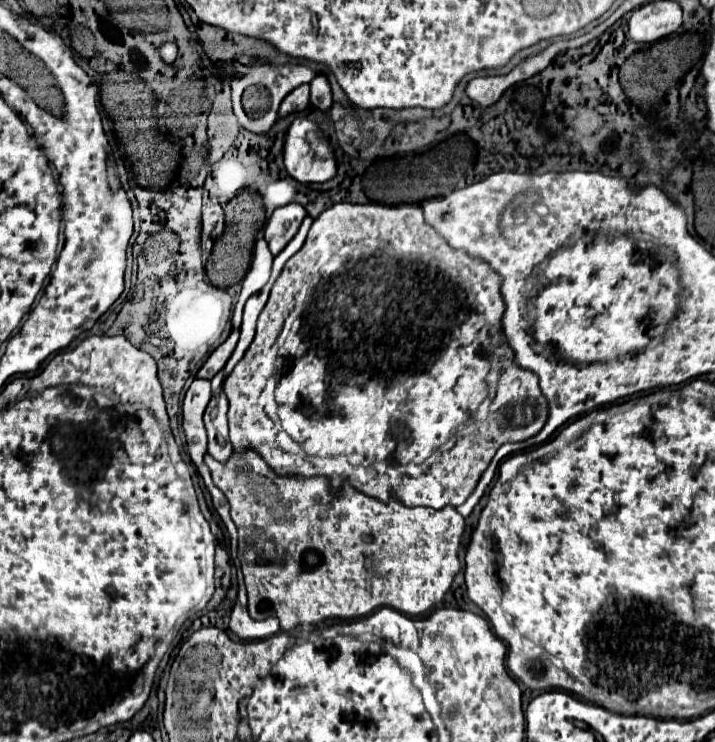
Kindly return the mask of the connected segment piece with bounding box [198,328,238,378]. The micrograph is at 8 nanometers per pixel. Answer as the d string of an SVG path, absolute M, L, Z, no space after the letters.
M232 328L232 332L228 334L228 338L208 356L208 360L204 362L204 366L198 370L198 376L200 378L214 378L216 372L220 372L224 368L224 364L230 358L236 342L238 342L238 328Z

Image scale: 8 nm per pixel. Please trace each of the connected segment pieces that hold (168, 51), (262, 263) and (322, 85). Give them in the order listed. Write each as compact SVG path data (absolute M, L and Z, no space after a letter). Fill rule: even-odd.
M166 42L160 47L161 58L164 58L166 64L173 64L177 58L178 48L173 42Z
M258 240L254 244L254 254L252 254L252 264L250 264L250 270L246 274L246 278L242 280L242 292L240 292L240 298L234 306L234 314L232 314L232 324L234 326L240 326L240 320L242 320L242 308L246 304L246 300L260 292L268 278L270 278L270 272L272 272L272 252L268 250L268 244L266 240Z
M316 74L310 82L310 102L320 110L328 110L332 104L332 90L324 74Z

